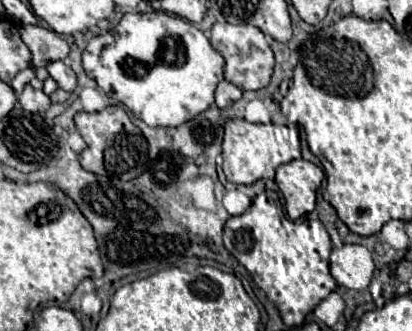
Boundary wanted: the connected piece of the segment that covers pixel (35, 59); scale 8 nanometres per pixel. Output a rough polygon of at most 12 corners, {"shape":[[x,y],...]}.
{"shape":[[22,25],[36,69],[66,59],[68,43],[52,29]]}

